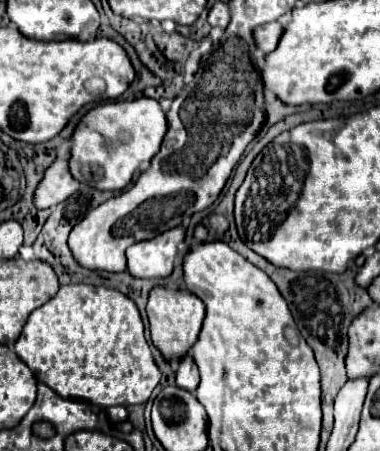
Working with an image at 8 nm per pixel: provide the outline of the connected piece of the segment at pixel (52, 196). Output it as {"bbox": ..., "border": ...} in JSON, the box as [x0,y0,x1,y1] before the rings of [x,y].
{"bbox":[34,153,80,209],"border":[[[70,153],[56,159],[46,169],[46,175],[44,175],[44,179],[38,185],[36,195],[34,195],[34,205],[38,205],[38,209],[54,207],[78,191],[80,183],[70,175],[68,159],[70,159]]]}

